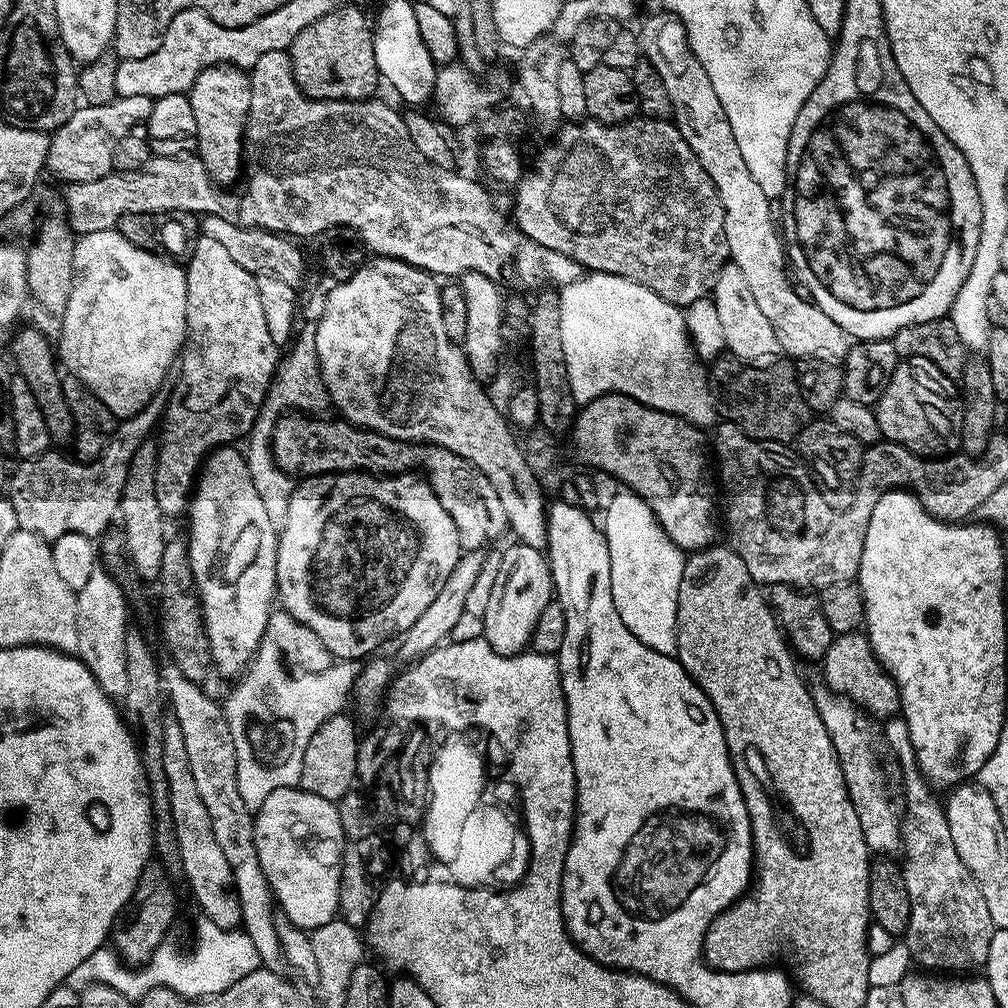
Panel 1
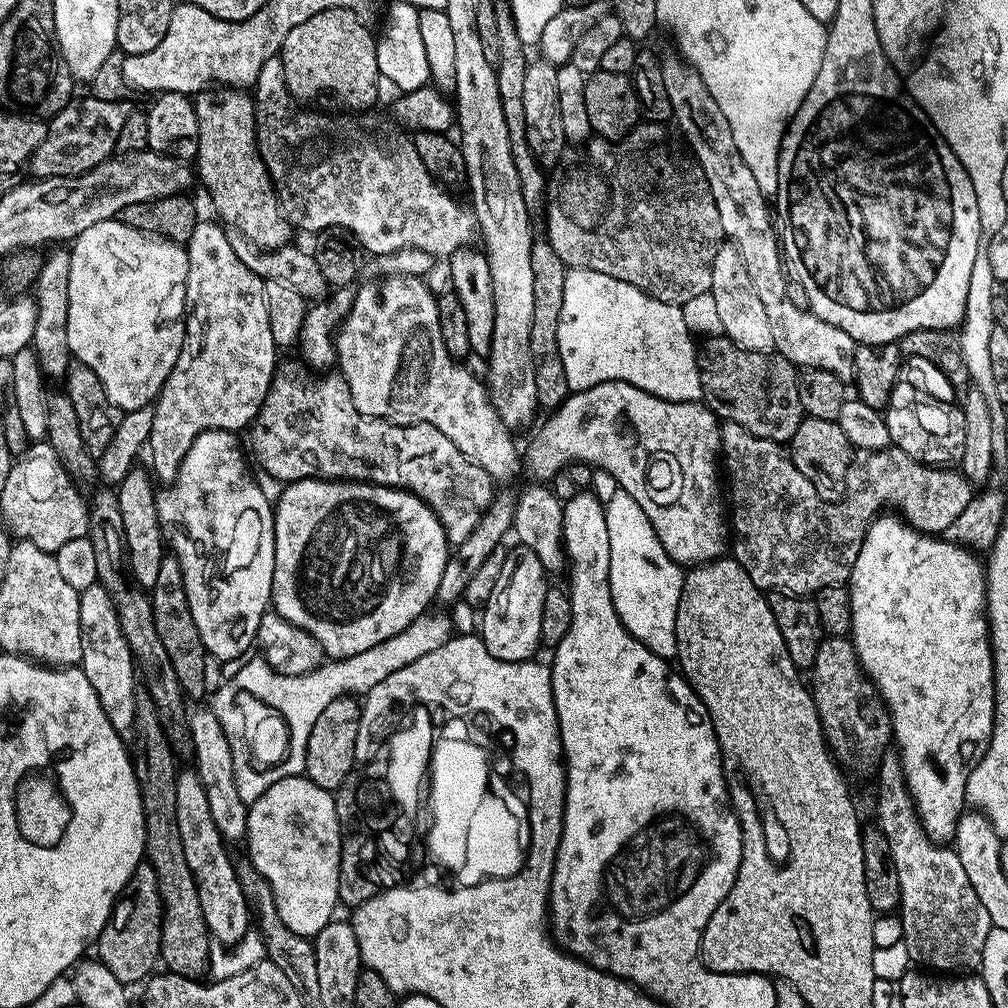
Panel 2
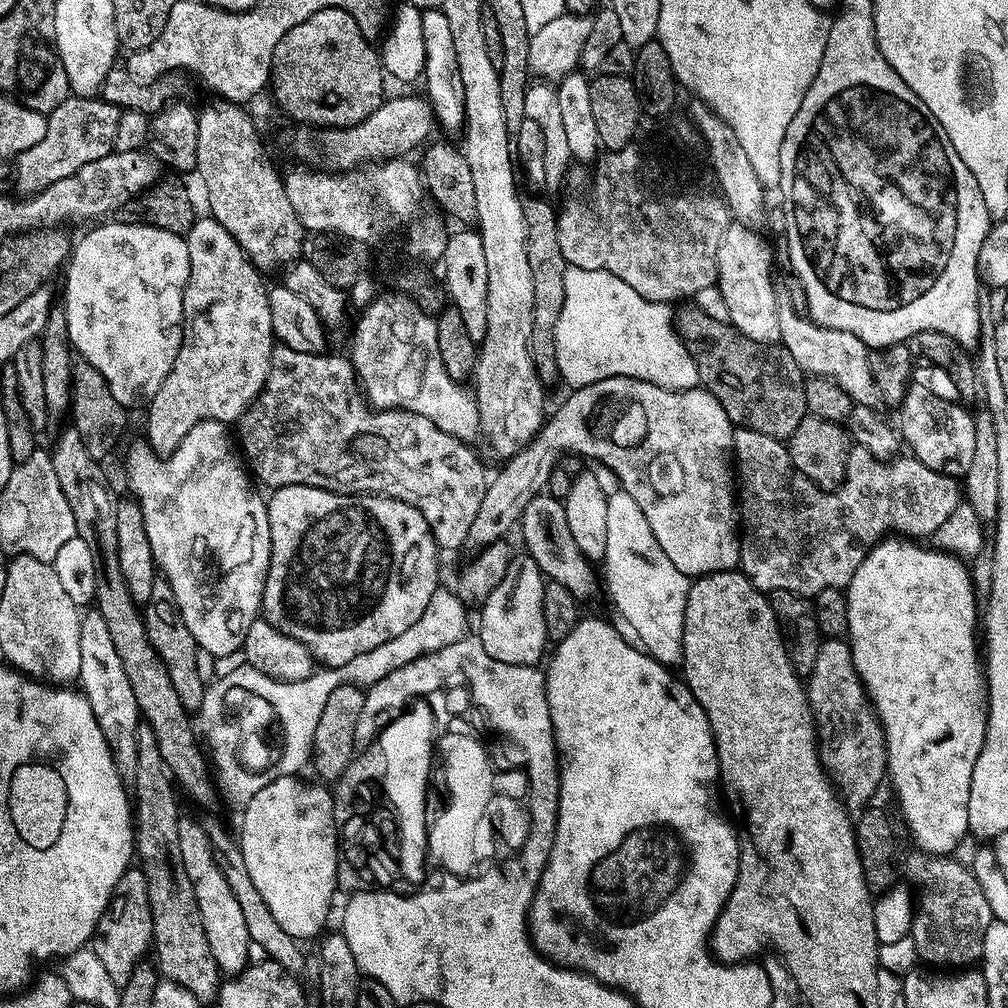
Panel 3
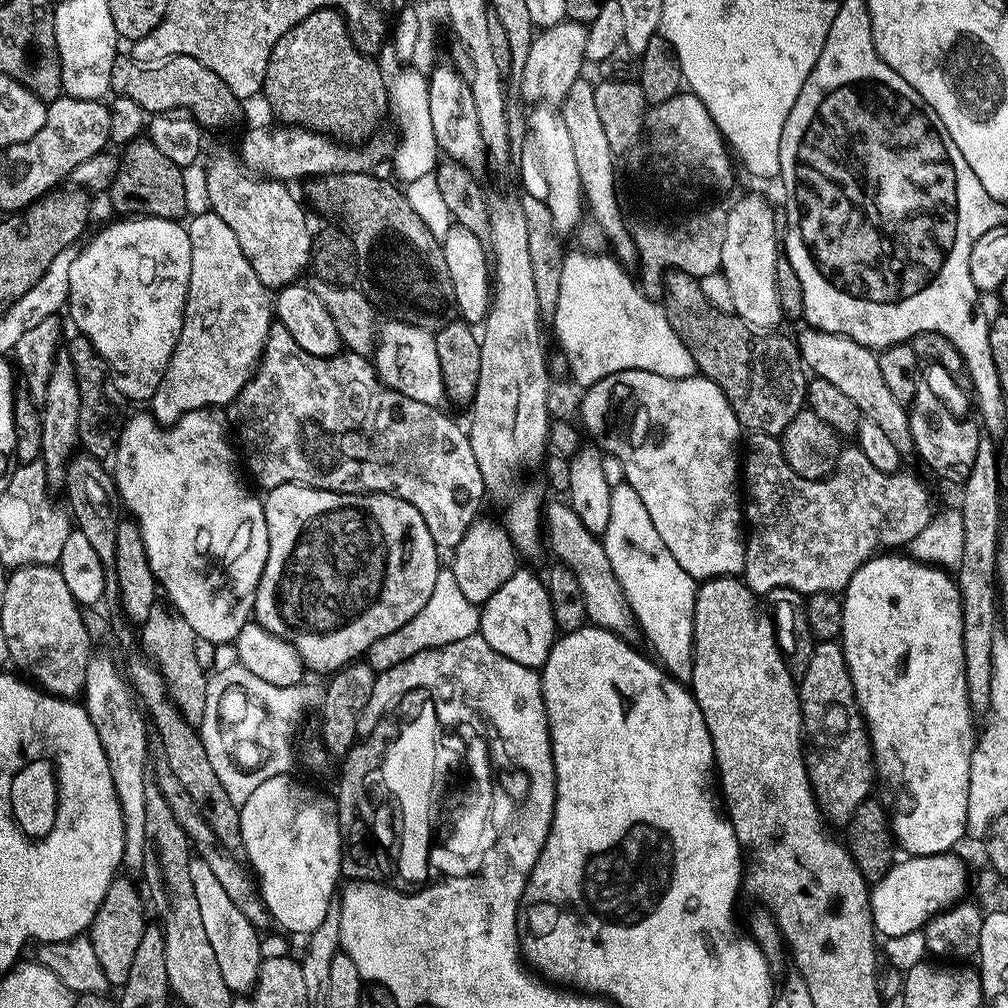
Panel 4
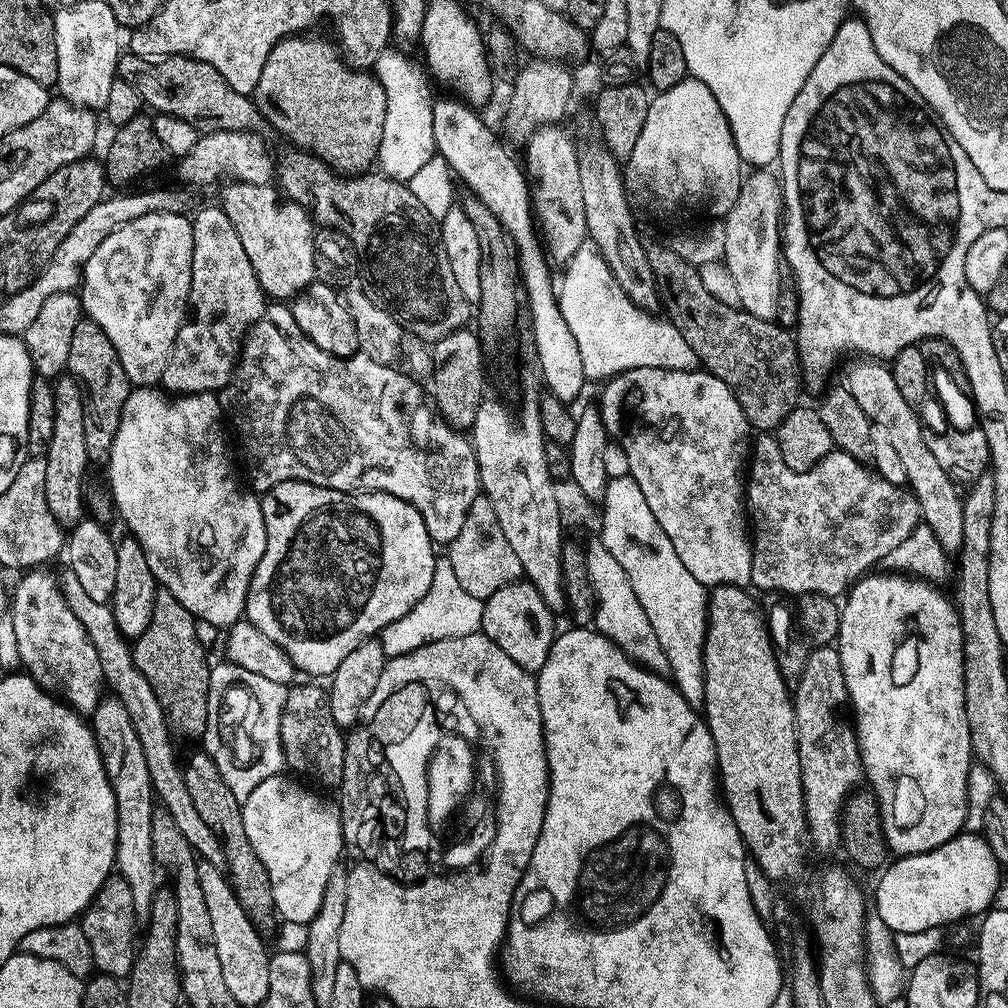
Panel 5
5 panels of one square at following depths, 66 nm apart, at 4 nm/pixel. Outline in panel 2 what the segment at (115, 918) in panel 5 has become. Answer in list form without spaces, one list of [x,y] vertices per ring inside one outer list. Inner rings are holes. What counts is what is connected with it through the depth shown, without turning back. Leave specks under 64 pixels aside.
[[[142,862],[134,870],[120,899],[112,907],[110,918],[94,944],[98,960],[109,968],[118,982],[125,986],[136,983],[139,985],[157,971],[163,919],[164,906],[160,903],[158,878],[154,874],[154,866],[150,862]]]

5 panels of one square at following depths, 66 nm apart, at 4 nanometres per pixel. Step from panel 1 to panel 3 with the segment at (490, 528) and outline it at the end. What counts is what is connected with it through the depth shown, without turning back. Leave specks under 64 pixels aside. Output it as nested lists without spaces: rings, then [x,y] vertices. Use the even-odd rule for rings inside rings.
[[[283,346],[273,347],[272,361],[270,362],[270,374],[266,378],[264,388],[256,395],[254,401],[243,416],[238,421],[240,436],[238,432],[238,448],[246,461],[253,477],[265,480],[269,484],[269,489],[275,490],[285,488],[291,484],[305,484],[315,488],[325,488],[331,492],[343,492],[345,494],[379,494],[382,496],[393,496],[395,500],[405,500],[407,504],[412,504],[428,520],[428,525],[432,528],[432,537],[441,549],[444,548],[464,548],[470,522],[474,522],[474,514],[478,514],[478,502],[482,502],[484,492],[488,488],[489,477],[484,476],[484,464],[471,452],[469,445],[463,440],[454,438],[446,434],[430,418],[422,418],[422,414],[407,412],[404,408],[382,408],[371,407],[360,387],[360,381],[356,378],[356,372],[352,369],[352,361],[347,355],[344,356],[324,356],[320,352],[299,352],[290,350]]]

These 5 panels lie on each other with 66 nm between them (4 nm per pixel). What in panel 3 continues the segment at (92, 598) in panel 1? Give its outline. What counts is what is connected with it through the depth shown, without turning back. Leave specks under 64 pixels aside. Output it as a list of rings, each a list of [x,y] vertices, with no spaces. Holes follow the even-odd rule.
[[[99,610],[88,611],[83,613],[80,621],[82,670],[78,684],[90,702],[94,716],[98,718],[98,724],[102,726],[104,737],[108,739],[108,745],[112,747],[112,754],[116,757],[116,764],[120,767],[121,773],[132,774],[136,770],[138,733],[142,728],[140,707],[134,698],[134,686],[130,686],[126,666],[122,664],[118,649],[110,638],[106,618]]]

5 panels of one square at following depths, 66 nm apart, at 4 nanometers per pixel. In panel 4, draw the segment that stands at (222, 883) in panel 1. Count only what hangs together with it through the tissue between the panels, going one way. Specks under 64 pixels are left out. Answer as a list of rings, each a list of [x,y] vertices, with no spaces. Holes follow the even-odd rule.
[[[196,854],[188,861],[190,878],[194,886],[194,894],[198,898],[198,906],[202,910],[202,924],[206,926],[206,938],[210,938],[210,946],[214,946],[214,958],[218,958],[218,970],[222,970],[222,979],[234,994],[248,994],[256,987],[256,979],[260,973],[260,940],[258,929],[252,925],[234,906],[234,902],[226,894],[225,888],[218,882],[218,877],[210,870],[203,856]]]

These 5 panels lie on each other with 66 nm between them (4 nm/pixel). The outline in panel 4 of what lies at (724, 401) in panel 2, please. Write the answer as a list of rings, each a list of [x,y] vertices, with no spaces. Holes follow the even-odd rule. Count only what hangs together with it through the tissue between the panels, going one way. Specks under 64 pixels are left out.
[[[683,274],[673,275],[671,279],[667,281],[668,288],[666,284],[662,296],[662,307],[670,326],[674,326],[686,350],[690,350],[699,375],[708,376],[724,391],[734,414],[749,433],[761,432],[779,437],[806,404],[806,369],[800,358],[797,341],[793,337],[791,340],[783,336],[780,330],[757,330],[731,311],[719,312],[708,301],[709,293],[699,279]]]

